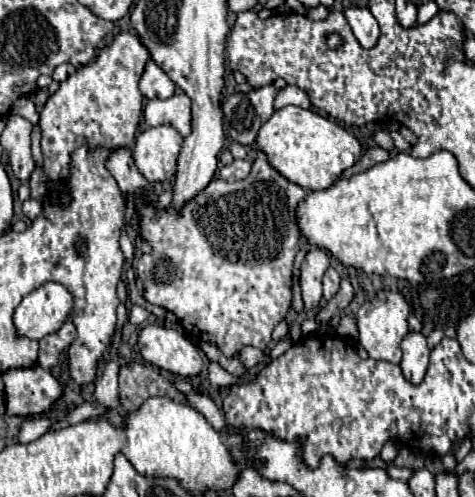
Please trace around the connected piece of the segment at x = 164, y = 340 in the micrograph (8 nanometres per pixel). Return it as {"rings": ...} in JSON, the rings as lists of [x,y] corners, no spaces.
{"rings":[[[144,326],[138,334],[138,346],[146,362],[178,376],[198,376],[204,366],[200,350],[178,330],[164,326]]]}

